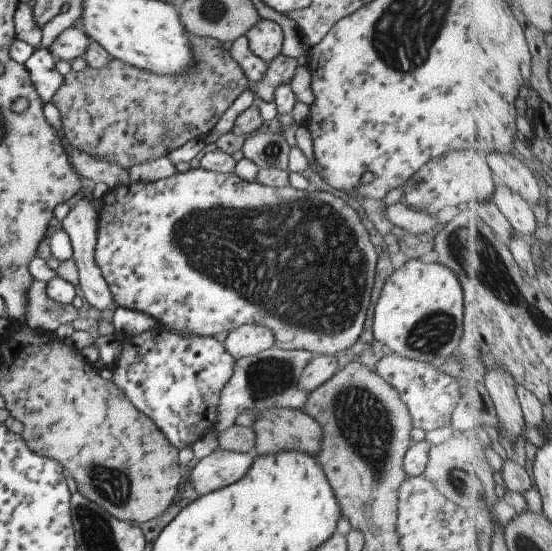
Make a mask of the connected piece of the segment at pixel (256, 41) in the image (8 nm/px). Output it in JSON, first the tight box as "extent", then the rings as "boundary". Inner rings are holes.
{"extent":[246,18,282,63],"boundary":[[[260,18],[246,34],[246,42],[250,52],[263,60],[265,63],[270,62],[281,54],[282,48],[282,31],[280,25],[274,21]]]}

